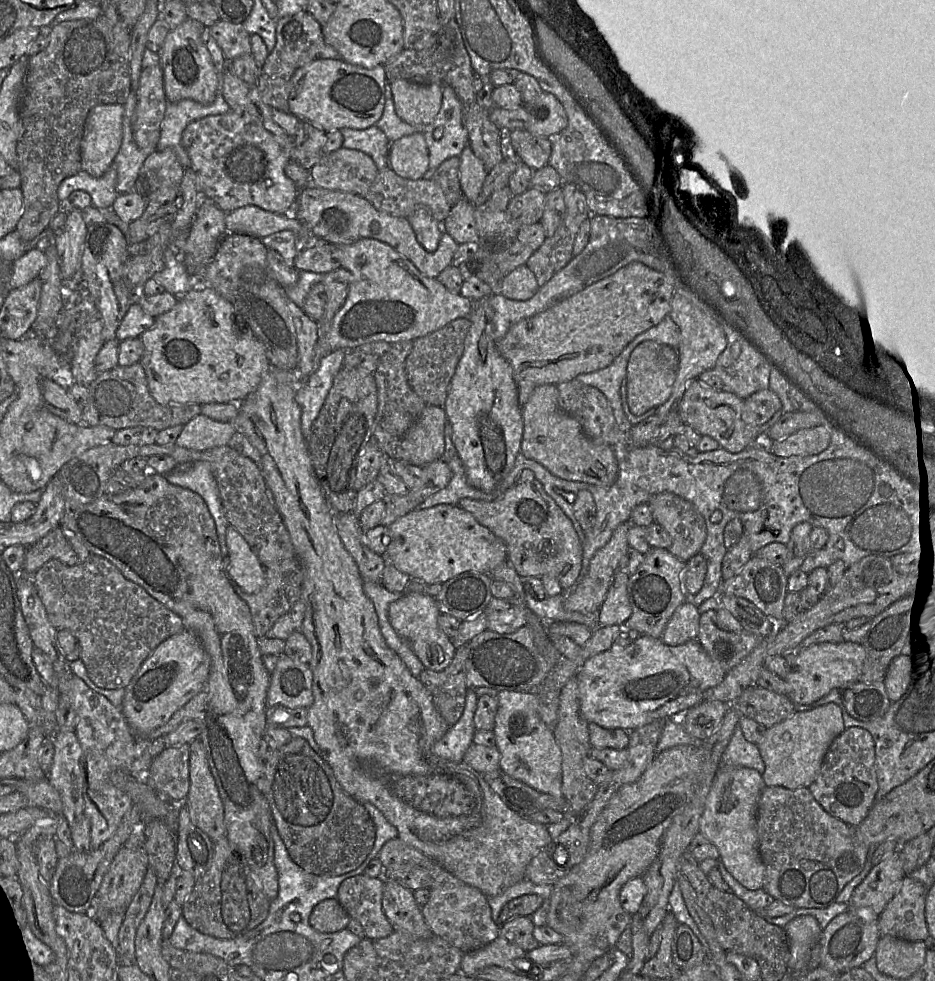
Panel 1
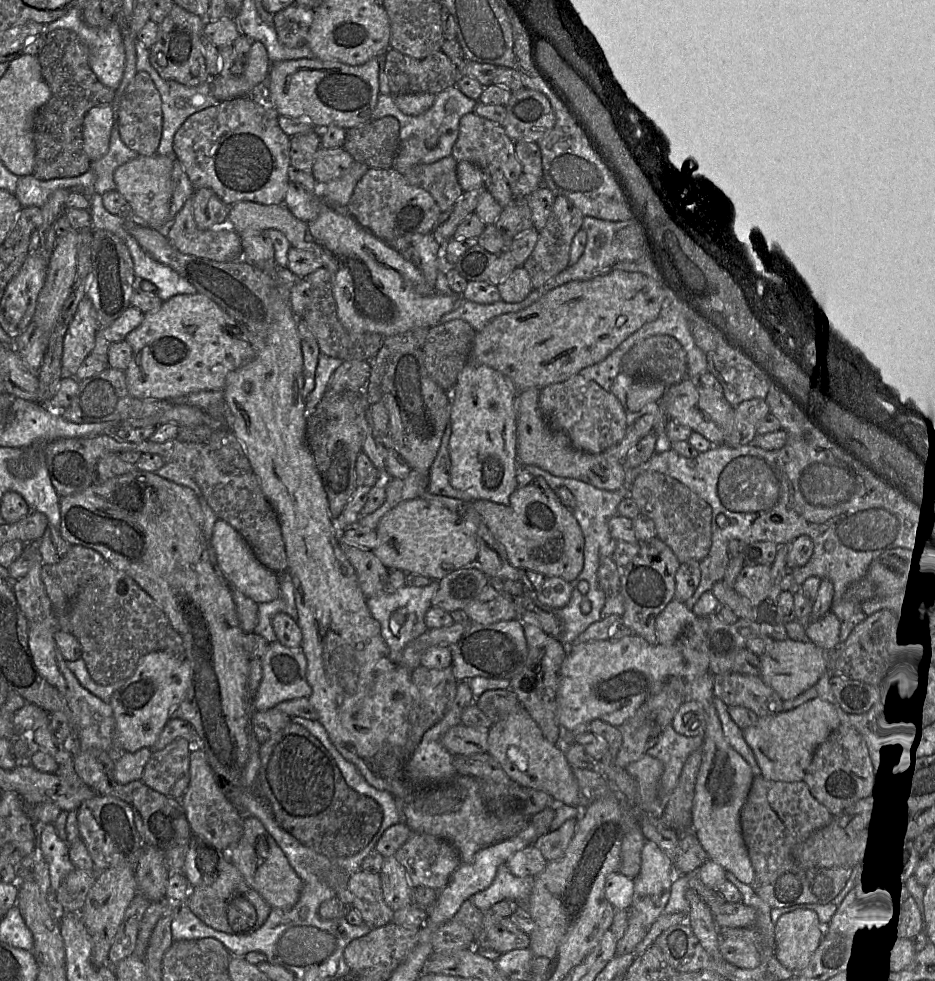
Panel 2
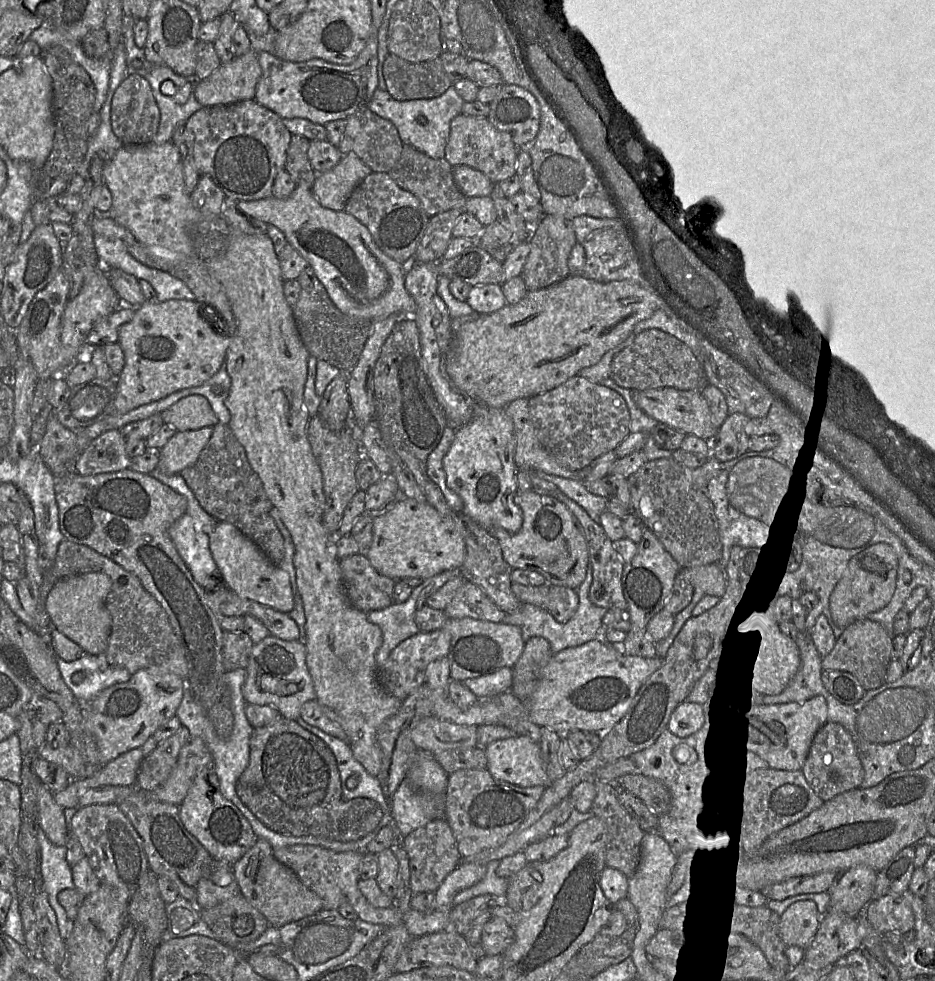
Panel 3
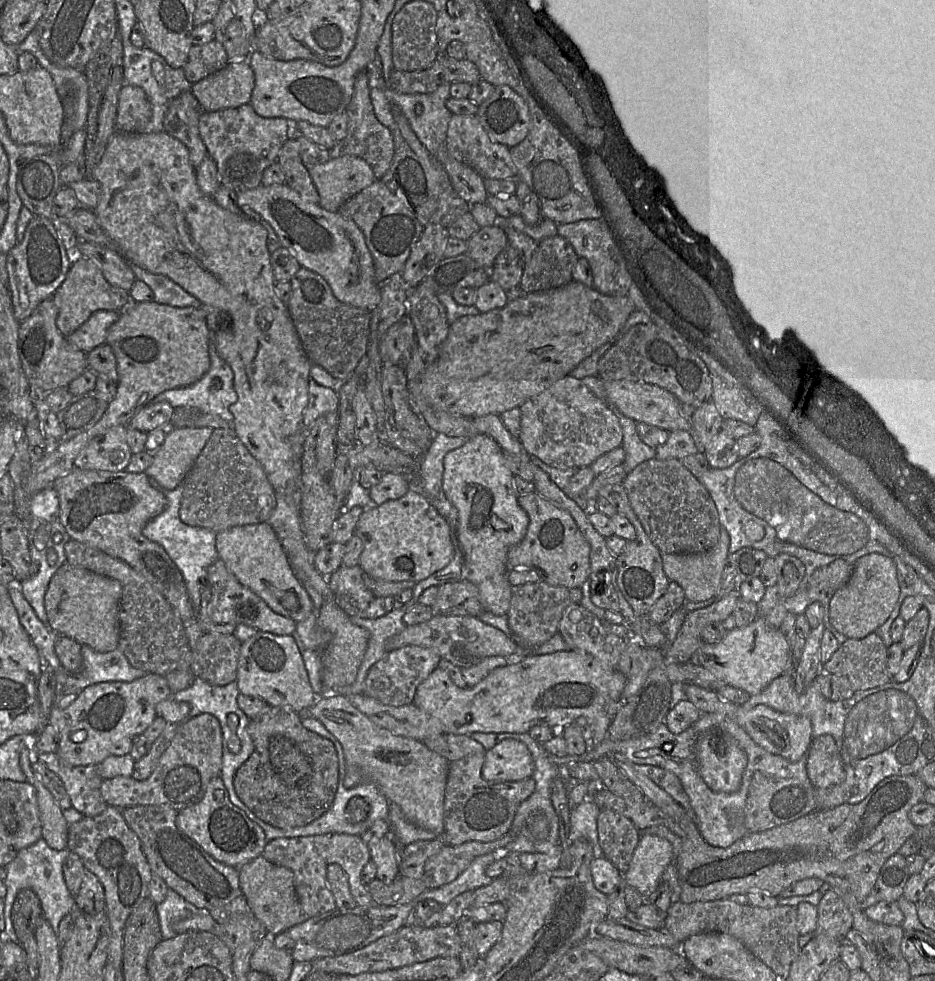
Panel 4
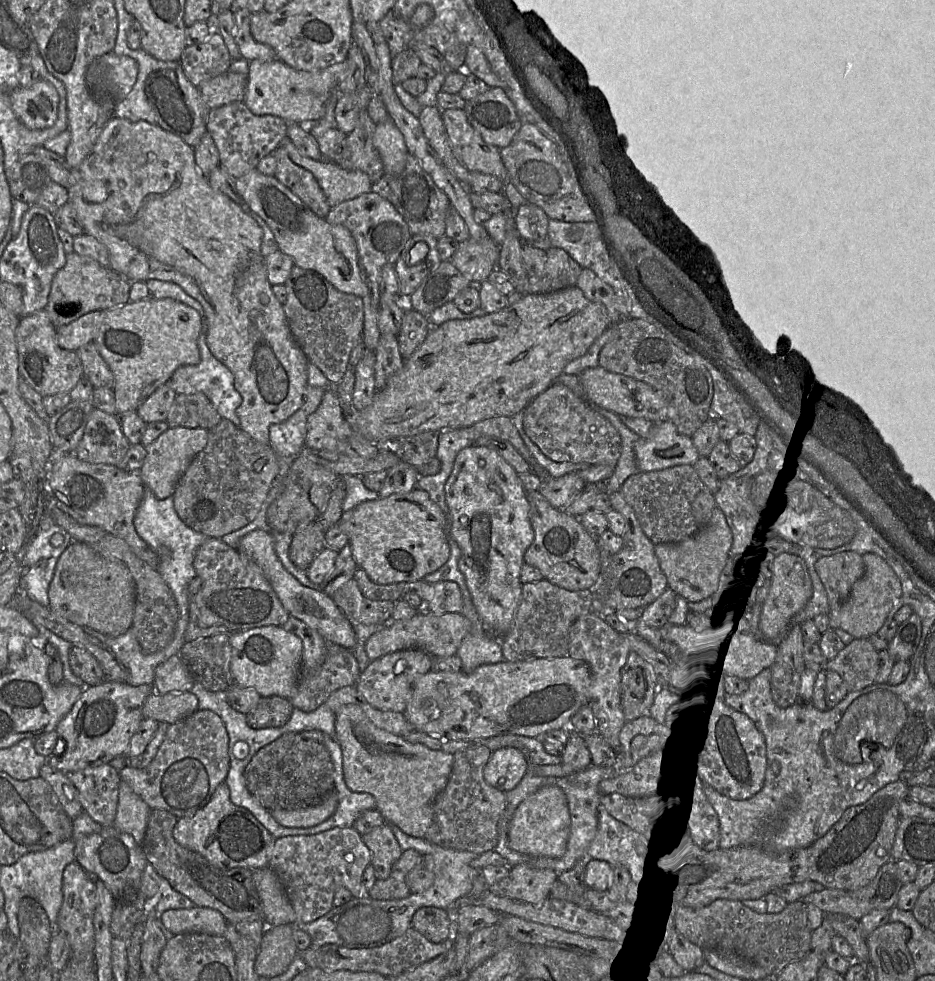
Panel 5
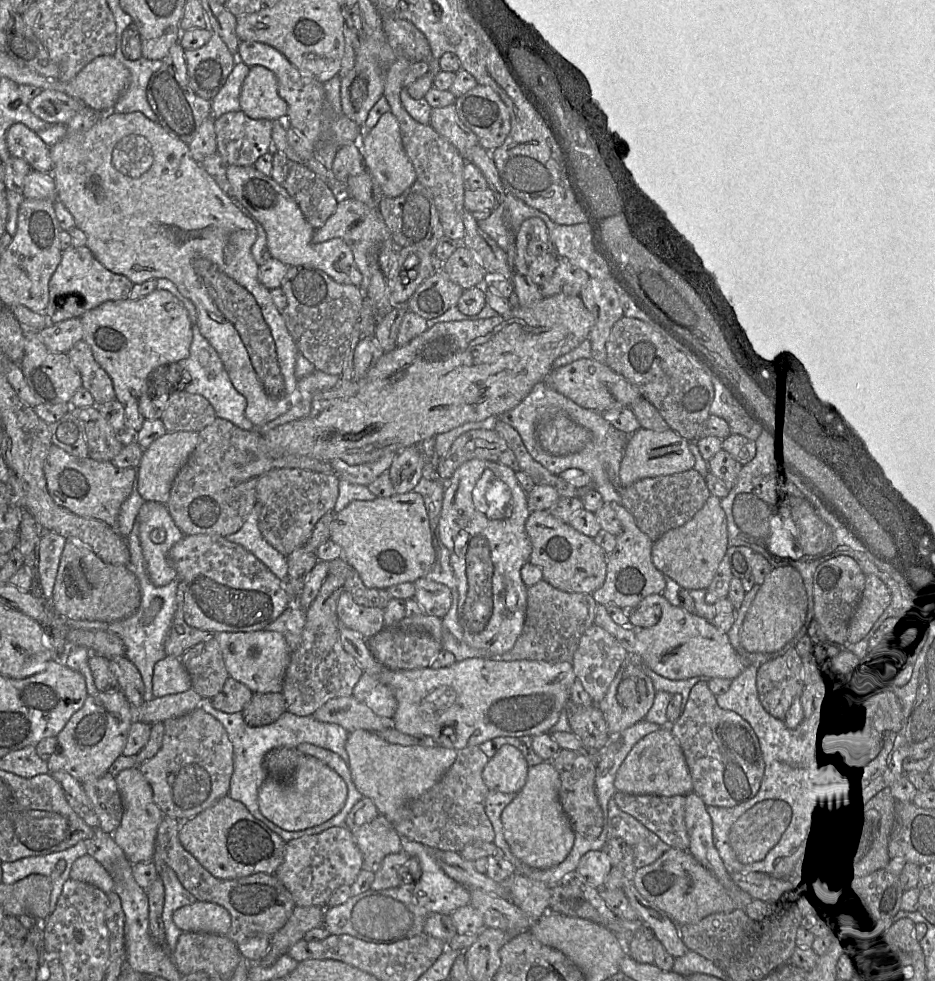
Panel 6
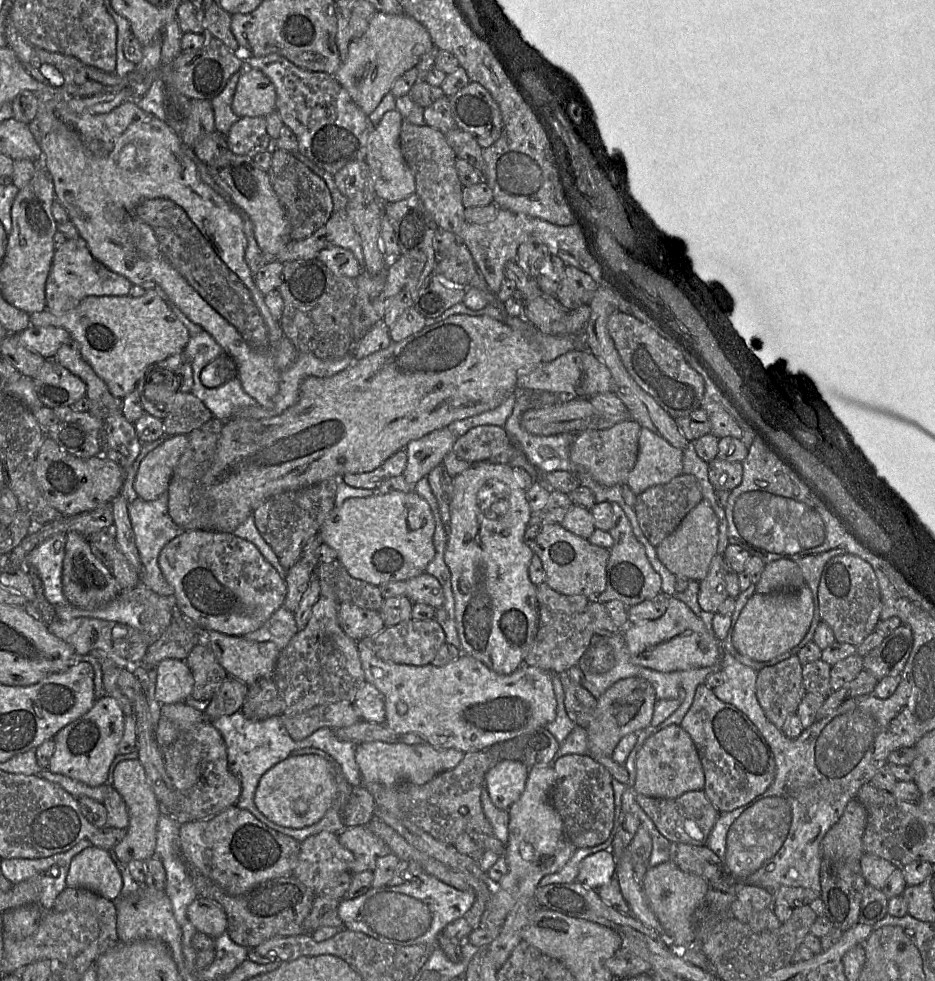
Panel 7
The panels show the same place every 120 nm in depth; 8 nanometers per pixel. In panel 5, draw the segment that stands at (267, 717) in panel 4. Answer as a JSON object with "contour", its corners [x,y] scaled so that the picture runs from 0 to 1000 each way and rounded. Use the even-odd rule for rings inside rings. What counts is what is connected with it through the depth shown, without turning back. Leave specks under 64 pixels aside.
{"contour":[[[279,710],[275,720],[263,729],[264,736],[271,743],[302,741],[309,735],[313,723],[309,713]],[[306,747],[279,762],[261,785],[261,794],[265,806],[288,828],[294,825],[317,826],[343,819],[357,804],[357,780],[353,767],[342,756],[326,753],[322,747]]]}

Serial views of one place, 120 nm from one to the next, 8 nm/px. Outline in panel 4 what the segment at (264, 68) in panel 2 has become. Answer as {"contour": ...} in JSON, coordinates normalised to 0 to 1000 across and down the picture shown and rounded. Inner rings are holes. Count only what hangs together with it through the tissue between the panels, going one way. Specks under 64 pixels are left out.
{"contour":[[[256,60],[206,86],[204,93],[218,113],[230,114],[267,105],[272,88],[268,67],[264,60]]]}

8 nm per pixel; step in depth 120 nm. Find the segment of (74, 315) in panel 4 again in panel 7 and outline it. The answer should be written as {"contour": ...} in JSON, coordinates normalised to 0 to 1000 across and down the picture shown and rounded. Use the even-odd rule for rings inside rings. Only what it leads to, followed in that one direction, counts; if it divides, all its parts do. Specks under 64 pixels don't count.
{"contour":[[[86,241],[72,244],[60,254],[53,277],[49,285],[49,315],[57,320],[67,320],[79,315],[94,302],[134,302],[141,294],[141,288],[134,281],[126,279],[105,266],[96,257],[92,246]]]}

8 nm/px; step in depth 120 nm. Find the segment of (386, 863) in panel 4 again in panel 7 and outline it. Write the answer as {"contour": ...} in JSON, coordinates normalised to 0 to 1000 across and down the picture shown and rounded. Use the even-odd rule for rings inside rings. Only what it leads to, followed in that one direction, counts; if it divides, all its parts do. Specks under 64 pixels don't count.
{"contour":[[[391,841],[368,844],[361,850],[361,855],[379,872],[375,891],[399,888],[403,878],[418,870],[415,861]]]}

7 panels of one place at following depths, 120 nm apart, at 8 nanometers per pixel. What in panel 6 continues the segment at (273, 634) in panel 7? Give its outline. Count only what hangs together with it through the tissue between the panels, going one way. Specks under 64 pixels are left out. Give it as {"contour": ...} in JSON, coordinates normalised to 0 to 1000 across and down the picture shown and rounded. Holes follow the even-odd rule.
{"contour":[[[311,616],[292,635],[283,642],[301,645],[310,661],[314,664],[322,655],[323,644],[327,635],[327,622],[317,616]]]}

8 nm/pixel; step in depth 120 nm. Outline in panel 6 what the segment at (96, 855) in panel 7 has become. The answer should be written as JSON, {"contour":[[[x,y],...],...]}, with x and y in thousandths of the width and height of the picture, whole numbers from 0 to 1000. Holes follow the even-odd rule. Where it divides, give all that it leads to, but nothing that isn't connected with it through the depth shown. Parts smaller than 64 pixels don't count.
{"contour":[[[92,871],[77,882],[74,895],[95,900],[111,910],[122,907],[122,897],[116,888],[98,873]]]}

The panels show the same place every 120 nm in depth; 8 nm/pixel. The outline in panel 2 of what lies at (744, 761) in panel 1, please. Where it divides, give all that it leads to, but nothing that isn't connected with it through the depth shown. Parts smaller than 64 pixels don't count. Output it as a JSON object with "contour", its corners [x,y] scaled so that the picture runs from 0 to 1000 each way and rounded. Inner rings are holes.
{"contour":[[[766,710],[764,713],[764,722],[767,726],[778,756],[799,776],[806,791],[814,790],[814,784],[809,776],[806,768],[796,753],[795,744],[789,741],[781,731],[779,720]]]}

